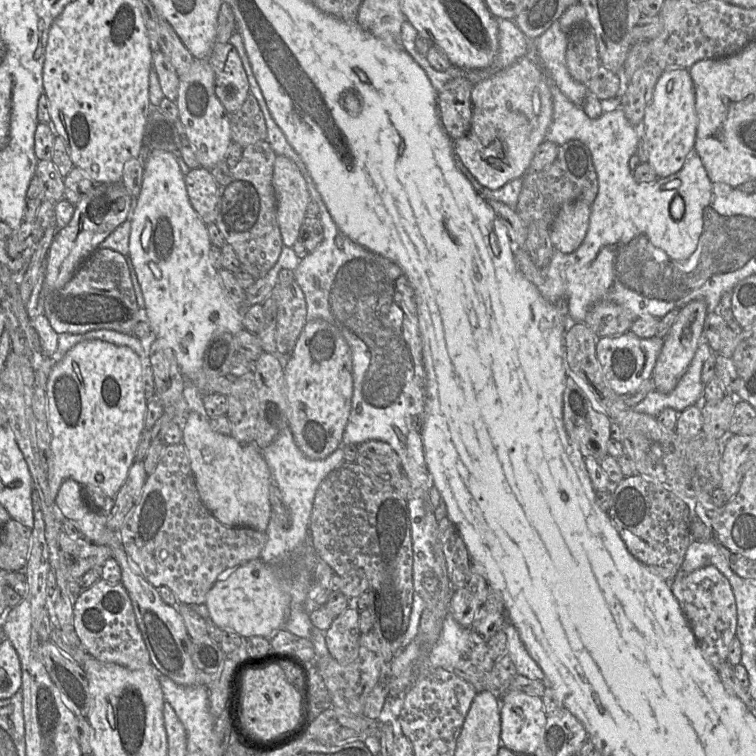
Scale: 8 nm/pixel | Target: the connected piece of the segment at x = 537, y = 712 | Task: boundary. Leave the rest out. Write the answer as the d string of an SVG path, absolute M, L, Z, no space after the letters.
M508 690L500 699L502 745L518 754L536 754L547 716L541 697Z

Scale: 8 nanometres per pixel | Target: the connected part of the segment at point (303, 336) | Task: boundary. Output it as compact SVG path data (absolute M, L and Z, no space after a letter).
M323 319L307 321L298 337L285 373L289 428L300 451L309 459L328 457L342 446L353 394L350 348L331 324Z

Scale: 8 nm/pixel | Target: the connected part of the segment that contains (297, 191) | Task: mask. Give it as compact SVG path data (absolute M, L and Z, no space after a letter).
M276 156L273 187L282 242L284 246L292 247L298 240L311 196L299 168L288 157Z

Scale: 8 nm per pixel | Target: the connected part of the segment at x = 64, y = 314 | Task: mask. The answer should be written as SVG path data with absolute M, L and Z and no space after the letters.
M101 248L83 262L64 287L44 299L44 315L58 335L82 334L102 329L132 334L138 309L125 256Z

